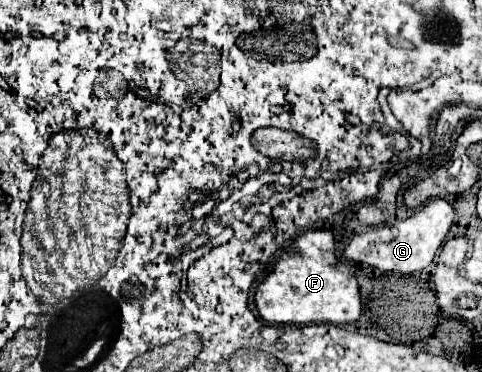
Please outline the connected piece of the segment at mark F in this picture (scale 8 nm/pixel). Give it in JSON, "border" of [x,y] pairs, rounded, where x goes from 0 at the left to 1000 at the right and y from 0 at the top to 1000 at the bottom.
{"border":[[[680,618],[618,634],[573,704],[568,731],[535,769],[527,801],[539,849],[556,871],[726,871],[751,844],[743,758],[697,715],[693,634]]]}

